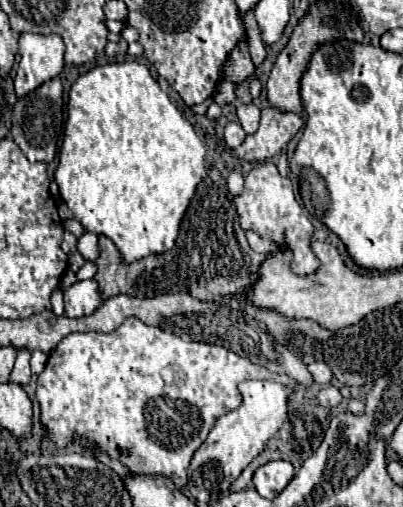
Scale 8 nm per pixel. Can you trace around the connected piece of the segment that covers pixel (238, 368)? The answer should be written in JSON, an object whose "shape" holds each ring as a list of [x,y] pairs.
{"shape":[[[127,318],[117,330],[109,332],[109,334],[99,334],[99,332],[83,332],[83,334],[69,334],[67,338],[63,338],[57,348],[49,354],[49,360],[47,360],[47,366],[45,370],[39,374],[39,380],[37,380],[37,400],[39,400],[39,406],[41,406],[41,422],[47,426],[49,430],[49,440],[45,444],[51,444],[51,446],[67,446],[75,436],[83,436],[83,438],[89,438],[89,440],[95,440],[99,444],[99,448],[103,452],[107,452],[111,456],[111,450],[115,452],[123,452],[125,454],[125,466],[135,472],[135,474],[163,474],[163,476],[169,476],[179,488],[183,488],[187,484],[187,466],[195,454],[195,450],[205,442],[209,430],[213,428],[215,420],[237,408],[241,404],[241,394],[237,390],[237,384],[241,380],[249,380],[249,378],[271,378],[271,380],[277,380],[277,382],[283,382],[283,384],[291,384],[293,388],[297,388],[297,382],[293,382],[289,376],[285,374],[273,374],[269,372],[267,368],[263,366],[255,366],[251,364],[247,358],[241,358],[237,356],[235,352],[223,348],[223,346],[215,346],[215,344],[203,344],[203,342],[183,342],[179,336],[175,334],[169,334],[169,332],[163,332],[161,328],[153,328],[153,326],[145,326],[141,320],[137,318]]]}

